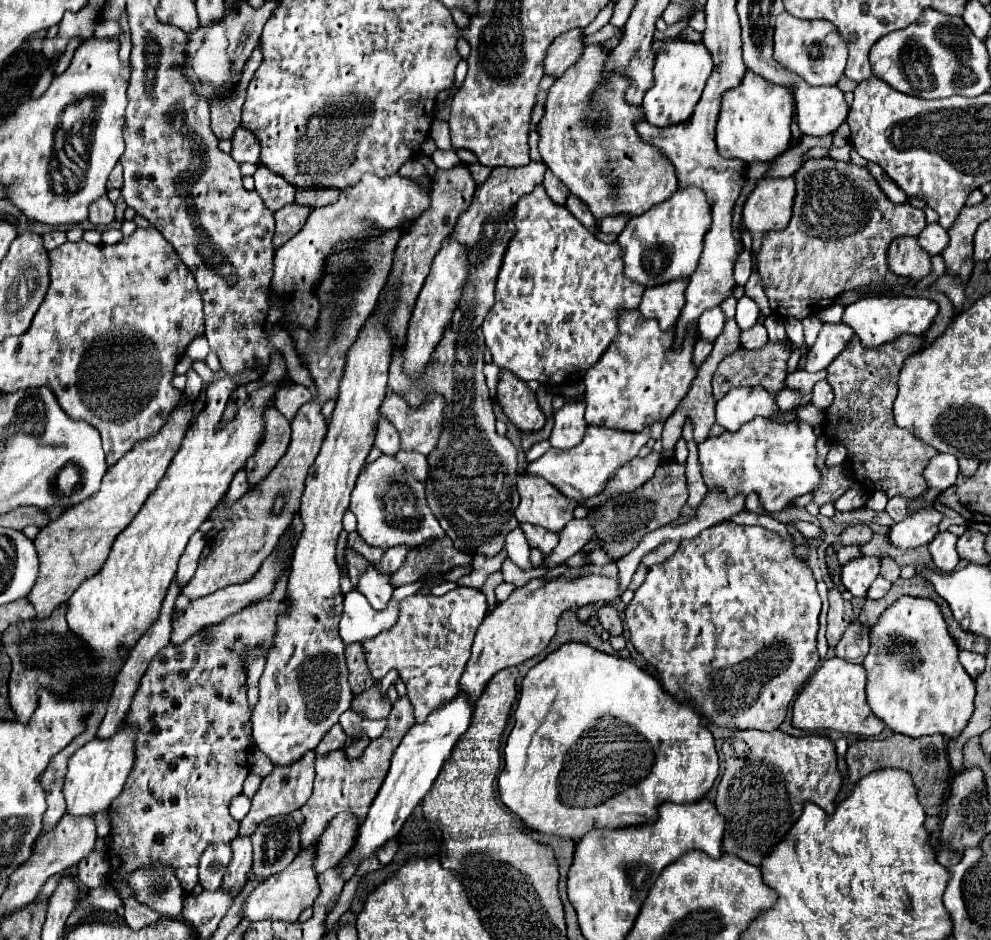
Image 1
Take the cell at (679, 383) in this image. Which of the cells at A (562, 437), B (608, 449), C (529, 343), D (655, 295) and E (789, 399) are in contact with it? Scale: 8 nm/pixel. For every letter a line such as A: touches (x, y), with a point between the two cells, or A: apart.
A: touches (584, 411)
B: touches (618, 429)
C: touches (612, 339)
D: touches (654, 319)
E: apart

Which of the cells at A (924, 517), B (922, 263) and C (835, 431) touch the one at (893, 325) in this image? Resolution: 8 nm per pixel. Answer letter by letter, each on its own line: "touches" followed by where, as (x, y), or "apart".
A: apart
B: apart
C: touches (887, 342)

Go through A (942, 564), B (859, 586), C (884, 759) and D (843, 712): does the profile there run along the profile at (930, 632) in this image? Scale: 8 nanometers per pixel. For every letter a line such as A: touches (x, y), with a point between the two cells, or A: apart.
A: apart
B: apart
C: touches (922, 736)
D: touches (867, 700)

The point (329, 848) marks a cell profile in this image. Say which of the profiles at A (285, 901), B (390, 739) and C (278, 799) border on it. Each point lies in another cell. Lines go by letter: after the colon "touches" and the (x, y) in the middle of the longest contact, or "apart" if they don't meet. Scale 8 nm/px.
A: touches (315, 856)
B: touches (336, 815)
C: apart

